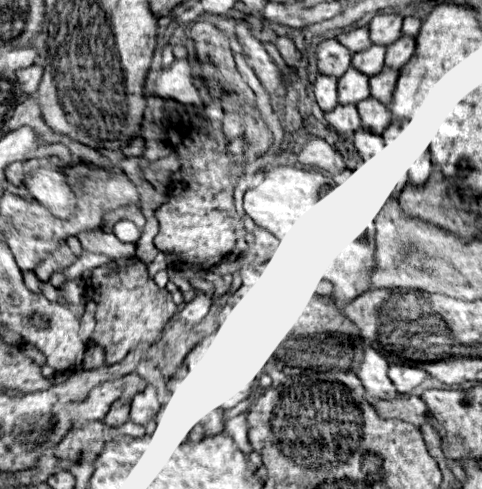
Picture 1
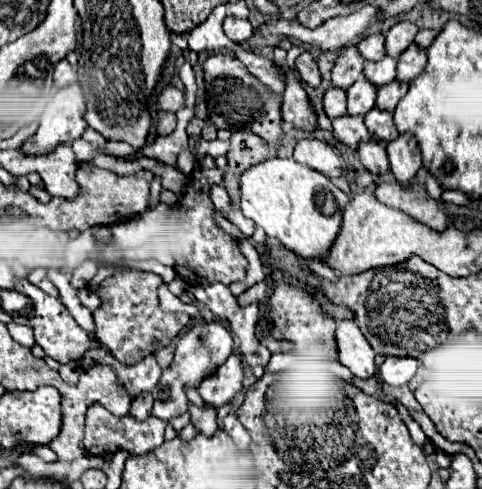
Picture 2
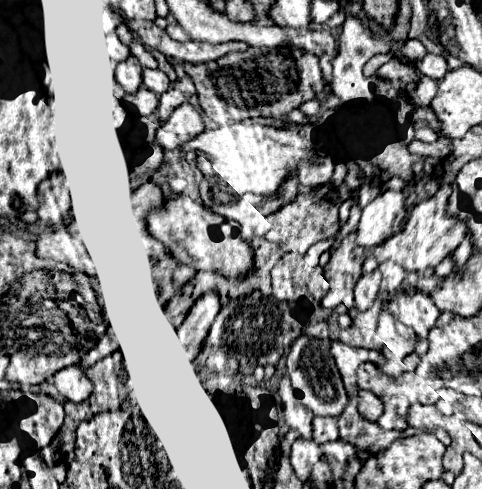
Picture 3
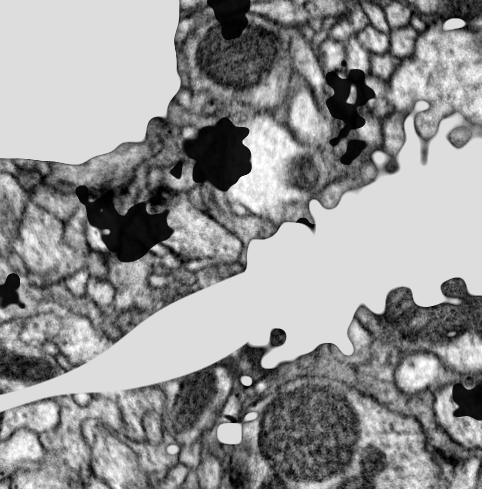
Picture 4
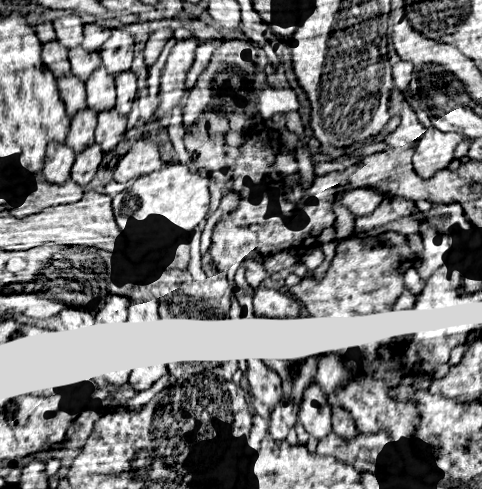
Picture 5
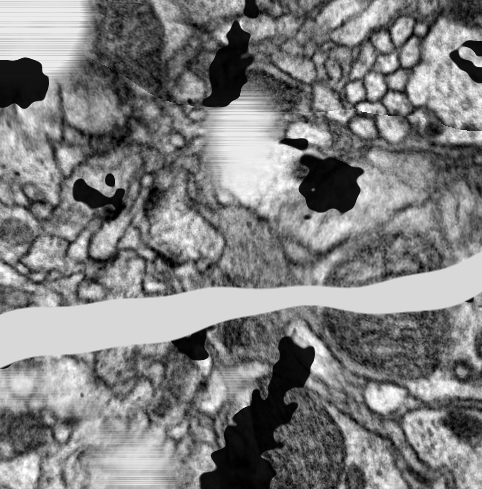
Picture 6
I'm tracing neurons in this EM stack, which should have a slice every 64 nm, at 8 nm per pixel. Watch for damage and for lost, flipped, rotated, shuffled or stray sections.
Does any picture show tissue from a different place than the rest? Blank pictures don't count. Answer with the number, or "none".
none

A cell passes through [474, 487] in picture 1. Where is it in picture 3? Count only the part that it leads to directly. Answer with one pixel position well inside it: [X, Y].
[45, 486]

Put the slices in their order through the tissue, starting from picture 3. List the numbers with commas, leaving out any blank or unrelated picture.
3, 4, 6, 2, 5, 1

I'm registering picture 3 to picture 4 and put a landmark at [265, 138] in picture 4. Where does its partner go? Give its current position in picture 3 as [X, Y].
[226, 139]

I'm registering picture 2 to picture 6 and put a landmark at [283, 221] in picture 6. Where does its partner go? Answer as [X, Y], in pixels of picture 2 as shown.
[313, 251]

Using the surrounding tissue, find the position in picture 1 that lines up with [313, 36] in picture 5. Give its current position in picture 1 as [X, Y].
[128, 15]

